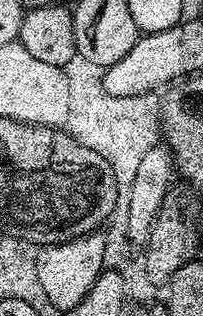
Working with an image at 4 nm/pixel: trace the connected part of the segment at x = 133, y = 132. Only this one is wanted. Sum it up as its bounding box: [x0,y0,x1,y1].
[61,54,161,222]

